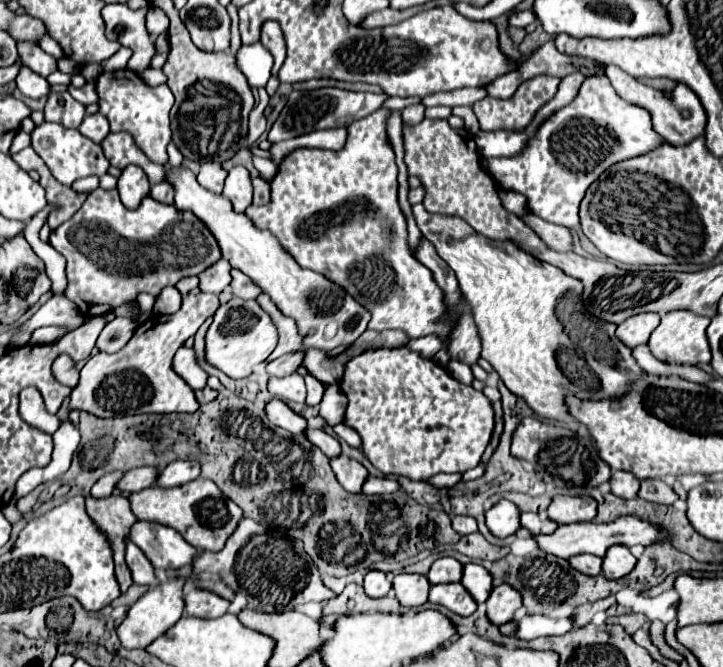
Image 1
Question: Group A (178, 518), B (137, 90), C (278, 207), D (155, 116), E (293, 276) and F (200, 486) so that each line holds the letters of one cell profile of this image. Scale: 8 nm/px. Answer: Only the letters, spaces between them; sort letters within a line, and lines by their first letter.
A F
B D
C
E

